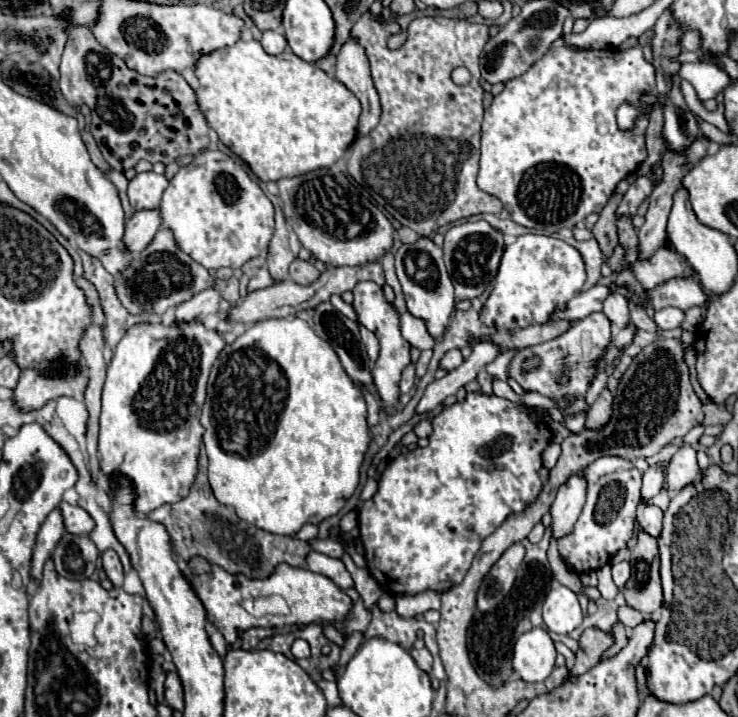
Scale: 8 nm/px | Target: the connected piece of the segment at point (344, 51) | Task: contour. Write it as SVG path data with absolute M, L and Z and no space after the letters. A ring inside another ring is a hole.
M347 40L347 44L341 48L335 66L335 78L359 98L363 112L359 118L357 132L369 134L379 124L381 106L379 106L377 90L371 80L365 50L355 40Z

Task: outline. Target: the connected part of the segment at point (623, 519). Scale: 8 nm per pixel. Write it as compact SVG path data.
M619 456L597 458L585 470L585 478L589 488L583 512L577 518L573 532L557 540L561 560L569 570L577 574L591 572L609 564L611 556L627 548L627 542L635 530L635 512L641 500L641 474L625 458Z

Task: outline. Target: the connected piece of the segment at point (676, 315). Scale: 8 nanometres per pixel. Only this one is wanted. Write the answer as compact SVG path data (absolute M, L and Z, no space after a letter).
M663 308L663 310L655 312L655 322L663 330L679 328L683 320L685 320L685 312L679 310L679 308Z

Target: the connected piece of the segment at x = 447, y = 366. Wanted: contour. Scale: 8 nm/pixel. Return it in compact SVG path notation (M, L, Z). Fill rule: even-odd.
M449 350L449 352L441 358L441 362L439 362L439 366L441 366L443 370L447 370L447 372L457 370L461 364L463 364L463 358L461 358L461 352L459 352L459 350Z

